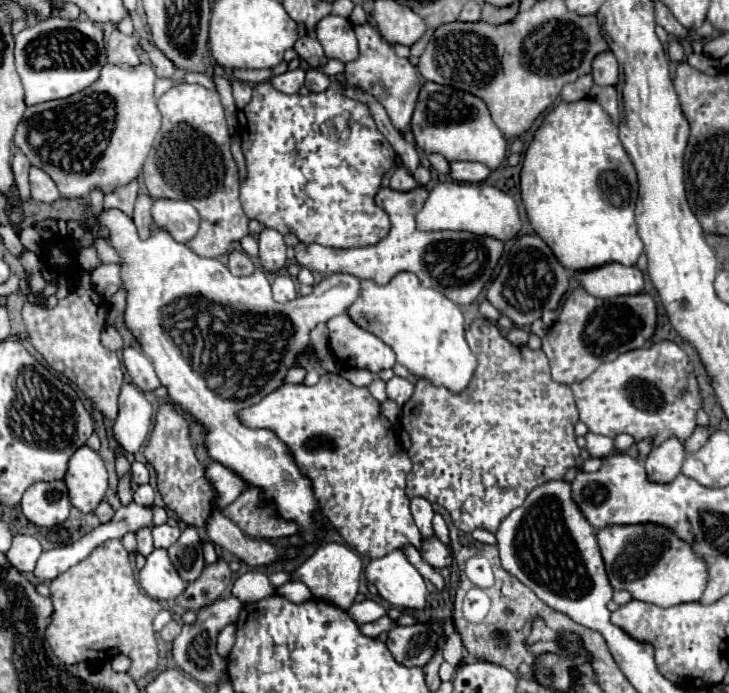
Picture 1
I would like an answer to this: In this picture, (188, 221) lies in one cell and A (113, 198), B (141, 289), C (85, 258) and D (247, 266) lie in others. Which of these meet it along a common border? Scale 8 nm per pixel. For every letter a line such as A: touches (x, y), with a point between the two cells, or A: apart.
A: apart
B: touches (170, 233)
C: apart
D: apart

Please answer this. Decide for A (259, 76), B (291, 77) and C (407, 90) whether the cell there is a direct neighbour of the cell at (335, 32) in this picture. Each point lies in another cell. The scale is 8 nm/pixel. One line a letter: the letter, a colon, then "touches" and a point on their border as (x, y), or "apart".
A: apart
B: apart
C: touches (357, 45)

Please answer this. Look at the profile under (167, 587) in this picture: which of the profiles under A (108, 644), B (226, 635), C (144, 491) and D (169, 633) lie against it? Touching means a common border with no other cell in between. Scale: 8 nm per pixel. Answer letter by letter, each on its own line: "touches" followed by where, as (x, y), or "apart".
A: touches (144, 590)
B: apart
C: apart
D: apart

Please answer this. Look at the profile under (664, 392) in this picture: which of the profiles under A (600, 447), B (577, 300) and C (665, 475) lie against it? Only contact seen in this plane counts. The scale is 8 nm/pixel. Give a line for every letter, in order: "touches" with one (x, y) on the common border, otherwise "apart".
A: touches (601, 434)
B: touches (606, 362)
C: touches (669, 438)

